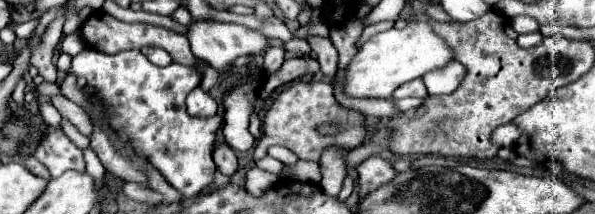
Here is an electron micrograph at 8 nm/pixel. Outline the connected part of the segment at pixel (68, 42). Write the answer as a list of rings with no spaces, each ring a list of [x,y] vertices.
[[[70,34],[70,36],[64,36],[62,38],[62,46],[60,46],[62,52],[68,52],[70,56],[76,56],[84,50],[84,44],[76,38],[76,34]]]

